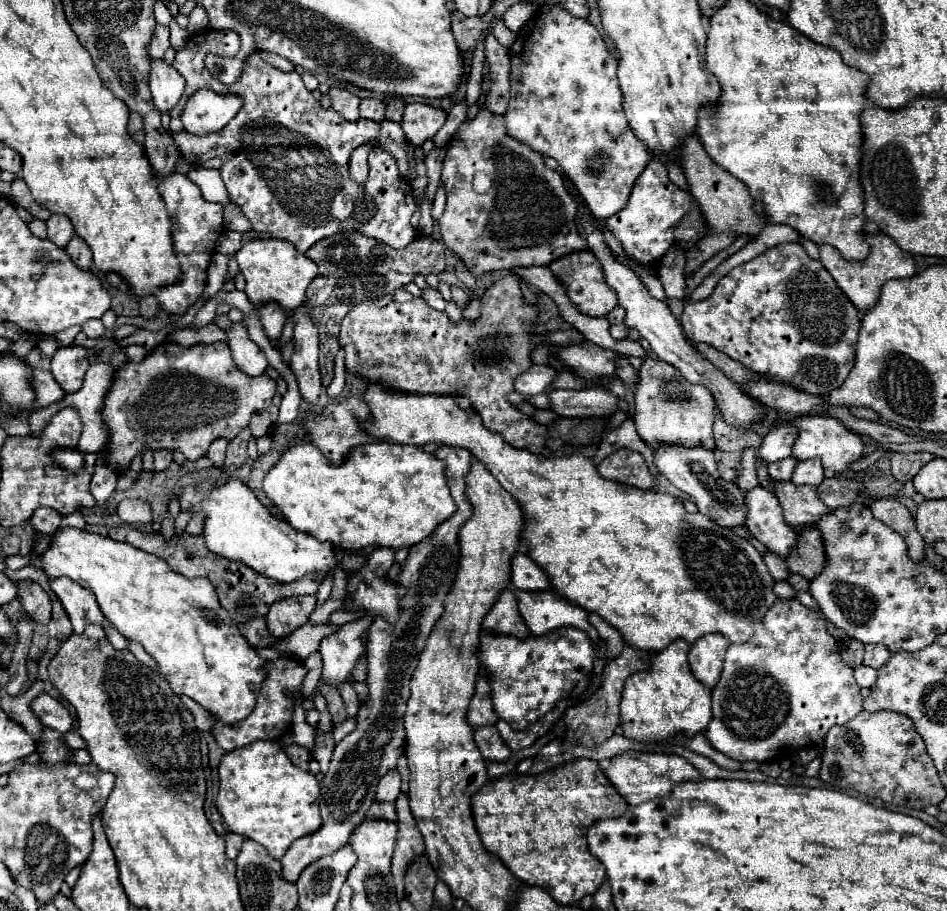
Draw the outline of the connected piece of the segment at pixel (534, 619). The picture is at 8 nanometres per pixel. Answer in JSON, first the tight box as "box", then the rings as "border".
{"box":[516,590,598,652],"border":[[[516,590],[518,594],[518,608],[522,618],[526,620],[526,626],[530,628],[532,634],[542,636],[554,628],[560,626],[574,626],[584,630],[598,652],[598,632],[596,628],[588,622],[588,612],[570,604],[568,600],[564,600],[560,594],[556,594],[554,590],[550,592],[524,592],[524,590]]]}

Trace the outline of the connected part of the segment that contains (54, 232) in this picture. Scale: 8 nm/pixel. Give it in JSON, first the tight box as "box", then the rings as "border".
{"box":[46,214,74,246],"border":[[[52,214],[46,224],[48,224],[48,238],[54,244],[66,246],[70,242],[70,238],[74,236],[74,226],[70,224],[70,218],[66,218],[62,214]]]}

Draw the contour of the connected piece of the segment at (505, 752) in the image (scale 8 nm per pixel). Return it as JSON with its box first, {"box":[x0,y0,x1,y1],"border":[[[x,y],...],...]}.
{"box":[476,726,510,762],"border":[[[494,726],[478,728],[476,734],[480,734],[478,746],[486,758],[486,762],[506,762],[510,758],[508,746],[502,742],[500,734],[494,730]]]}

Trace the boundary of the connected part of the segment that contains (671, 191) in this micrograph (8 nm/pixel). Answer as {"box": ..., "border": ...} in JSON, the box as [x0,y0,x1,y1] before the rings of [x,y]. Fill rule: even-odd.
{"box":[606,158,694,264],"border":[[[652,158],[644,172],[638,176],[628,206],[622,212],[610,216],[606,220],[606,228],[616,236],[616,240],[620,240],[620,244],[632,258],[642,264],[656,264],[674,244],[676,226],[680,224],[686,212],[694,210],[694,206],[694,198],[668,178],[668,170],[660,160]]]}

